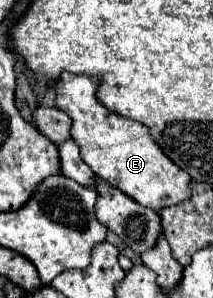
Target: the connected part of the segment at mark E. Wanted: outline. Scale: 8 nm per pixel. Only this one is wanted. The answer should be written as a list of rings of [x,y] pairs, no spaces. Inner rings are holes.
[[[66,73],[54,85],[56,107],[64,109],[72,117],[72,139],[80,147],[82,161],[100,175],[106,183],[120,187],[122,193],[132,197],[142,207],[162,211],[192,197],[192,179],[180,171],[156,145],[148,129],[132,119],[108,113],[108,109],[96,99],[98,81],[86,75]]]

